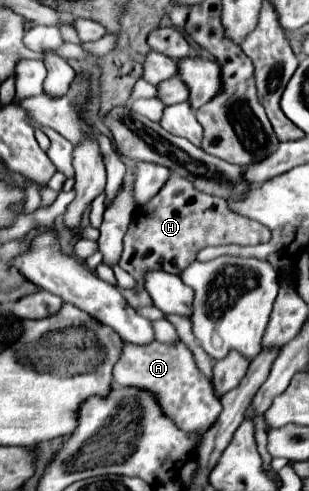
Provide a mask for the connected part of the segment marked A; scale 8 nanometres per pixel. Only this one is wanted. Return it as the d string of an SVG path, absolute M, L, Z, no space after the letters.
M122 342L122 354L112 370L114 382L118 386L138 386L146 388L158 396L162 410L174 418L178 428L186 432L206 432L210 424L222 412L222 406L212 390L212 382L206 376L200 376L200 370L194 364L192 352L182 342L150 342L144 346Z

